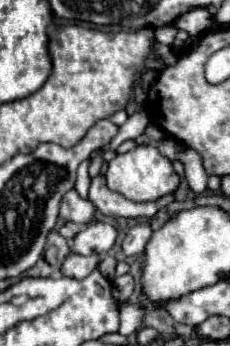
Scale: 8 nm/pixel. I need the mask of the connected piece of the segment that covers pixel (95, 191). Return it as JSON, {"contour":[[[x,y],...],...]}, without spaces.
{"contour":[[[97,175],[91,181],[89,187],[89,199],[93,201],[93,205],[105,213],[105,215],[113,215],[113,217],[125,217],[125,219],[135,219],[141,217],[145,221],[151,221],[161,209],[163,209],[163,199],[155,201],[155,203],[133,203],[127,201],[121,193],[111,191],[105,183],[103,175]]]}

